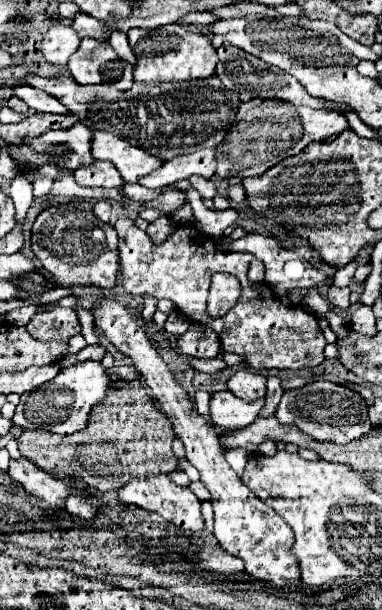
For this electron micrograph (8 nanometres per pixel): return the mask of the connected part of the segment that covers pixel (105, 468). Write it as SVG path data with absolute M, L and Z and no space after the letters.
M113 381L105 401L93 405L87 427L73 435L57 435L47 429L25 429L21 433L19 451L55 477L81 477L89 489L109 491L123 487L133 475L169 473L177 467L173 455L173 427L157 403L149 387L135 381Z

